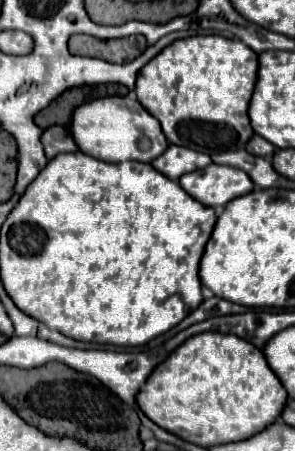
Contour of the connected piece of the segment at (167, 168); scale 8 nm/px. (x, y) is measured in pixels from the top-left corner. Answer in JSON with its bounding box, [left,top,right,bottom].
[152,144,212,180]

